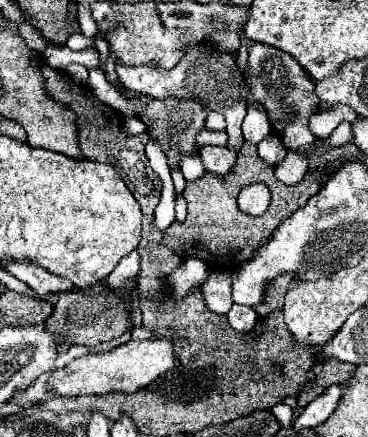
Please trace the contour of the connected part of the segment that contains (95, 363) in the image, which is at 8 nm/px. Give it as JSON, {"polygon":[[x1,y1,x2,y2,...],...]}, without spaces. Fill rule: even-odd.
{"polygon":[[149,338,131,340,127,344,115,346,107,352,85,354,73,360,61,370,53,370,49,378,49,388,61,396,81,396,81,394,107,394,107,392,135,392,149,386,165,372,177,366,177,356,171,338]]}

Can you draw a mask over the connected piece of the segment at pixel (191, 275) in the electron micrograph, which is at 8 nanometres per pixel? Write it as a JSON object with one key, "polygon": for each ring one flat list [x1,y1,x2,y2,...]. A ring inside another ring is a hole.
{"polygon":[[187,258,181,264,181,268,175,274,171,274,171,282,169,284,171,284,171,288,175,288,173,294,177,298,181,298,193,286,201,286,205,282,205,276,209,276,209,272,211,272,211,268,209,268,209,264,205,268,203,260,199,260,199,258]]}

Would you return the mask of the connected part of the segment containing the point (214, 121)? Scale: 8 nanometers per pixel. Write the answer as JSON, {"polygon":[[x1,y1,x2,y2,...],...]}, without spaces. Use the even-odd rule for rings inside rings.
{"polygon":[[209,112,207,120,205,120,205,126,209,130,225,130,225,116,219,114,219,112]]}

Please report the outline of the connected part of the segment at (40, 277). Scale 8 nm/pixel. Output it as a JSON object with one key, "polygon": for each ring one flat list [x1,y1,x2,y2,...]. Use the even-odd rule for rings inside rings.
{"polygon":[[9,260,3,264,3,268,17,276,19,280,23,280,25,284,29,284,35,292,39,294,47,294,47,292,65,292,65,290,71,290,73,284,71,280,63,278,63,276,57,276,57,274,51,274,47,272,45,268,37,266,35,262,29,262,29,260,23,260,23,262,15,262,15,260]]}

